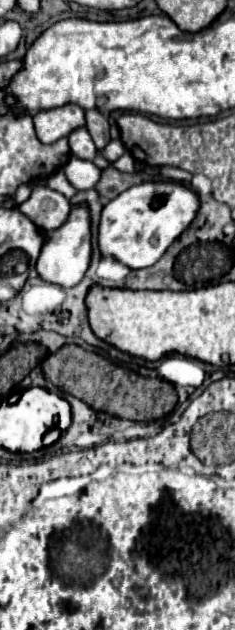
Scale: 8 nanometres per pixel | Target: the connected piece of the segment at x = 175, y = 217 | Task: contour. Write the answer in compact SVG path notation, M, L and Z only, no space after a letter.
M140 183L112 199L100 215L98 249L102 257L114 257L130 269L154 265L166 249L182 235L198 211L198 195L182 183Z

